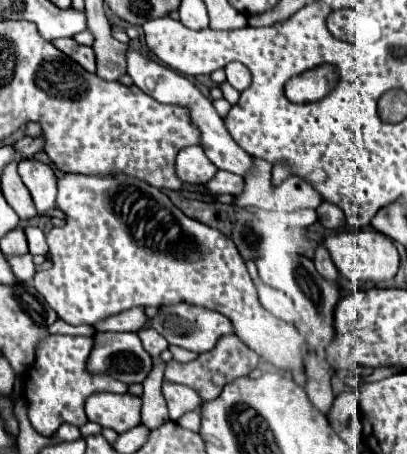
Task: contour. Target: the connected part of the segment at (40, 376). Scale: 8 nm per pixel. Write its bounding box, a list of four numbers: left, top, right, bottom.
[24,335,128,437]

